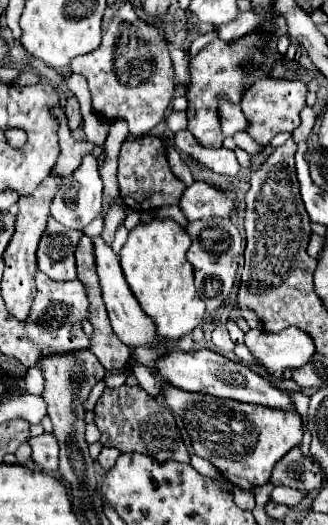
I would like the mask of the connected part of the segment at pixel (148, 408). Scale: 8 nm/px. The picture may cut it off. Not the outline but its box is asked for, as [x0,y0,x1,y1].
[94,385,190,463]

